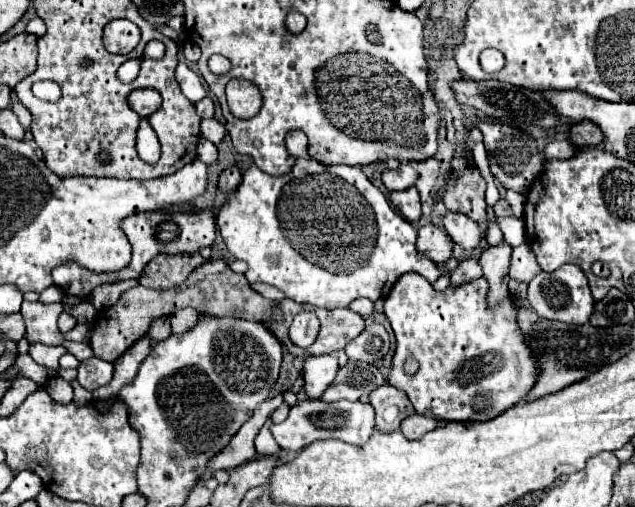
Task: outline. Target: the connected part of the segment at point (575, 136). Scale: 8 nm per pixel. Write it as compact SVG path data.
M583 121L583 123L575 123L571 127L571 143L577 149L587 149L587 147L597 147L603 141L603 131L599 131L599 127L595 127L595 123L591 121Z

